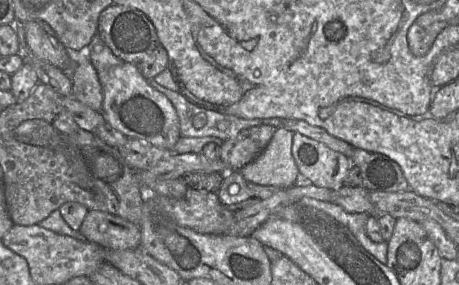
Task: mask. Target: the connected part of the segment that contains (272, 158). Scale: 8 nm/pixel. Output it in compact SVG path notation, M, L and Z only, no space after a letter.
M278 128L267 147L250 163L242 167L239 172L248 183L274 186L288 189L300 179L300 173L292 156L293 133L291 130Z

